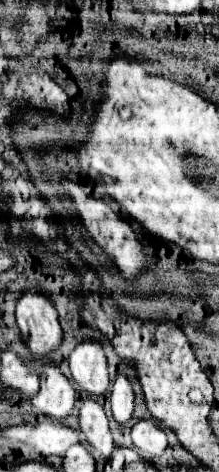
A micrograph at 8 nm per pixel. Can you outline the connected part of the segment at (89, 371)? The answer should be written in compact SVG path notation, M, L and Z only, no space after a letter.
M80 343L70 355L70 371L72 379L88 395L104 395L108 391L106 355L98 343Z

